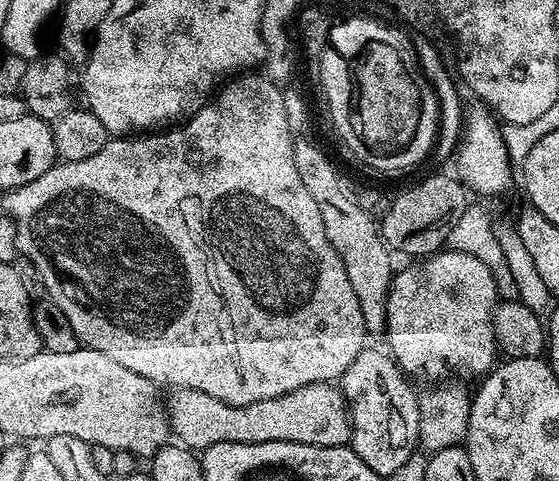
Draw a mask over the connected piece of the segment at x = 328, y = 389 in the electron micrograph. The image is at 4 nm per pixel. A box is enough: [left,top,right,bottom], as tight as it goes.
[167,382,353,452]

